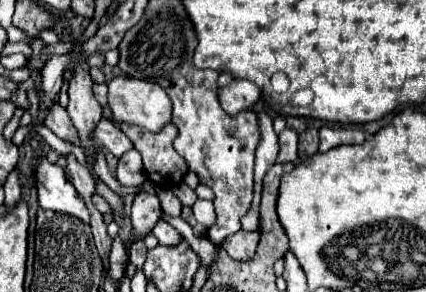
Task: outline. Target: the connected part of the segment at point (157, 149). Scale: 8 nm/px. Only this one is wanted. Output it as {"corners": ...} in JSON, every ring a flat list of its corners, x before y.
{"corners":[[125,123,117,125,125,131,125,135,133,141,135,149,143,155,147,177,157,187,169,189,185,179,187,163,173,149,173,139,177,137,177,127,173,123,167,123,167,127,163,127,163,131,159,133,149,133,141,127,131,127]]}

